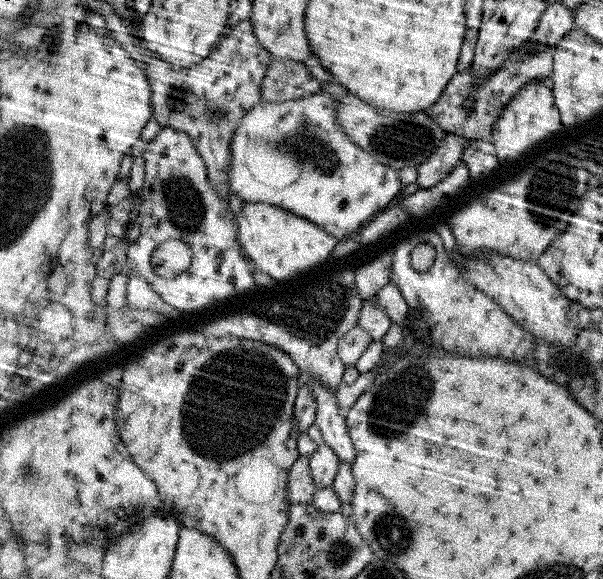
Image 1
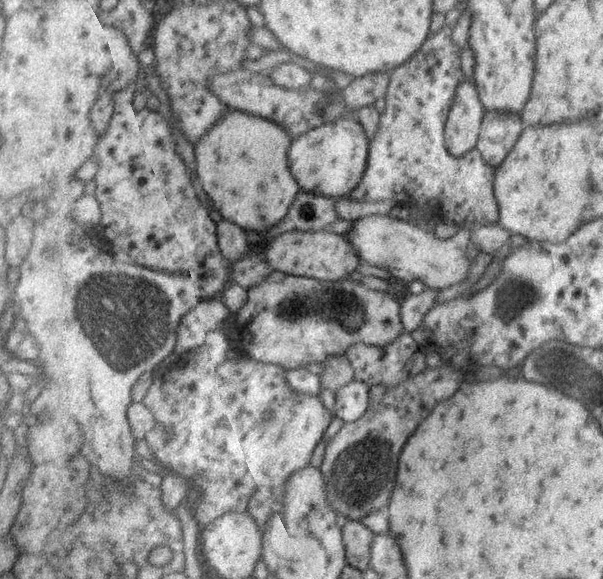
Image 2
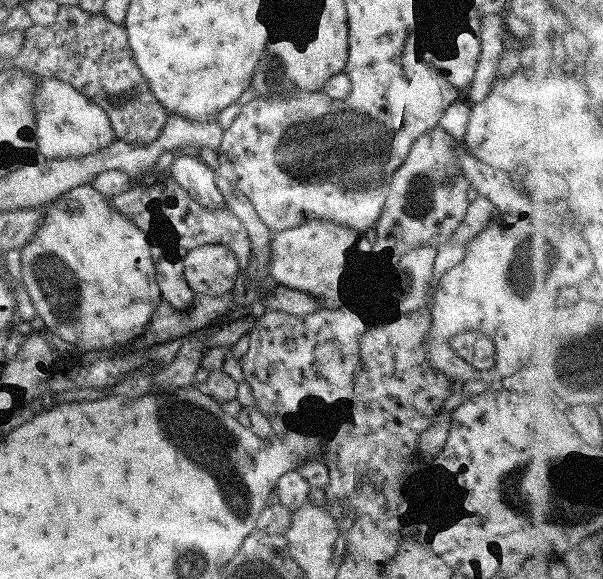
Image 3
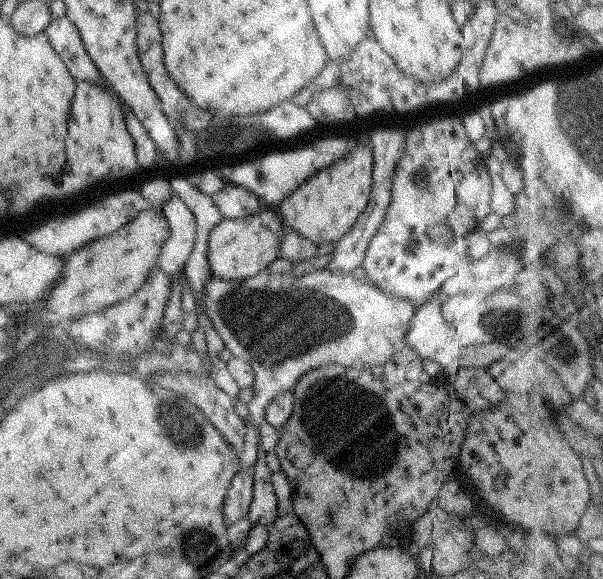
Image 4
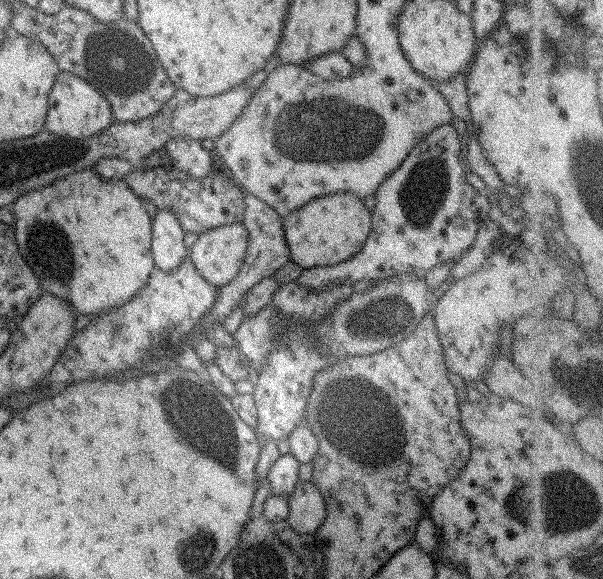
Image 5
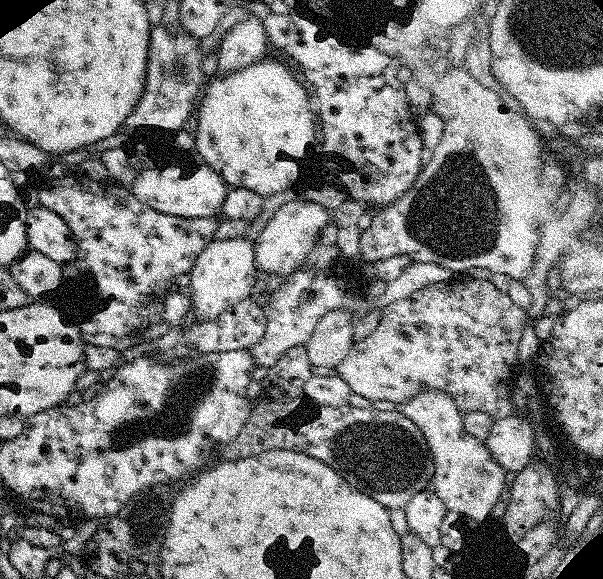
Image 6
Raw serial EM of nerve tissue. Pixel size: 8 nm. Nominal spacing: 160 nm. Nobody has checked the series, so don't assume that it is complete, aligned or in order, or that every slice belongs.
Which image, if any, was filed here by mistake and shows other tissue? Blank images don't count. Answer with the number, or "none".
none

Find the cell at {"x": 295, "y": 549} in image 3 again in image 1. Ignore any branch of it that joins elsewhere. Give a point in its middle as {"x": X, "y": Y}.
{"x": 302, "y": 488}

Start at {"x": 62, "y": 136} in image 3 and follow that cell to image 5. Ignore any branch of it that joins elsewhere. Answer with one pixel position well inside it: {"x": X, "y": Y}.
{"x": 75, "y": 110}

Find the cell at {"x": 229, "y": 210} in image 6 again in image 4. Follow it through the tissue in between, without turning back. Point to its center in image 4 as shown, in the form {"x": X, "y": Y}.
{"x": 233, "y": 202}

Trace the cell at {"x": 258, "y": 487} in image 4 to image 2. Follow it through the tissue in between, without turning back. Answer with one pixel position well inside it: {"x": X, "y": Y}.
{"x": 357, "y": 538}

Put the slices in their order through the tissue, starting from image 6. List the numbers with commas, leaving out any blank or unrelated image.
6, 2, 4, 1, 5, 3

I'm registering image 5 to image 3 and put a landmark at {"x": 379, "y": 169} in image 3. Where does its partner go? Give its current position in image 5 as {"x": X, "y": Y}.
{"x": 382, "y": 155}

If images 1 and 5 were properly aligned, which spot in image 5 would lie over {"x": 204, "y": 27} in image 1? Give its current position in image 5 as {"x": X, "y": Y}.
{"x": 402, "y": 19}

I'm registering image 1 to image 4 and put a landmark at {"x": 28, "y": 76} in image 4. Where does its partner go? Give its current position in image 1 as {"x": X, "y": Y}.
{"x": 587, "y": 61}

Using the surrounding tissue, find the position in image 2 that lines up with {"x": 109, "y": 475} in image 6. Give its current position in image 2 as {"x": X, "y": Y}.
{"x": 572, "y": 317}

